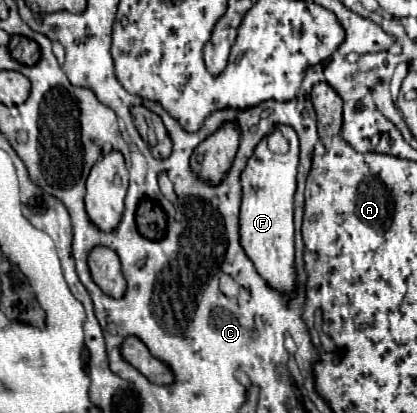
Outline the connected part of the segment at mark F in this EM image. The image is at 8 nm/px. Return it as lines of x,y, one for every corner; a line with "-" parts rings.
278,125
282,135
290,143
286,155
276,155
268,149
266,139
258,143
254,155
248,159
242,171
242,207
240,207
240,245
254,263
262,279
286,299
296,289
296,265
294,265
294,193
298,173
298,135
288,125

